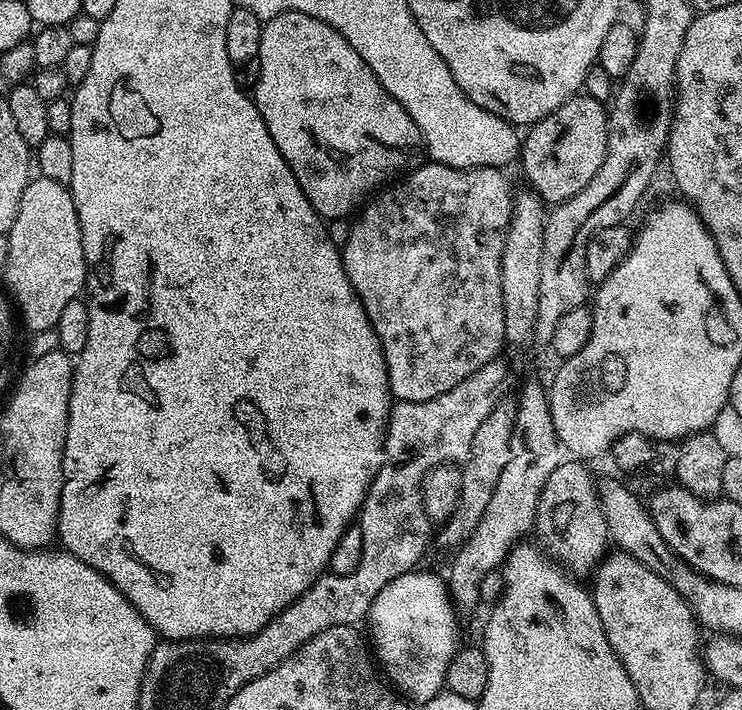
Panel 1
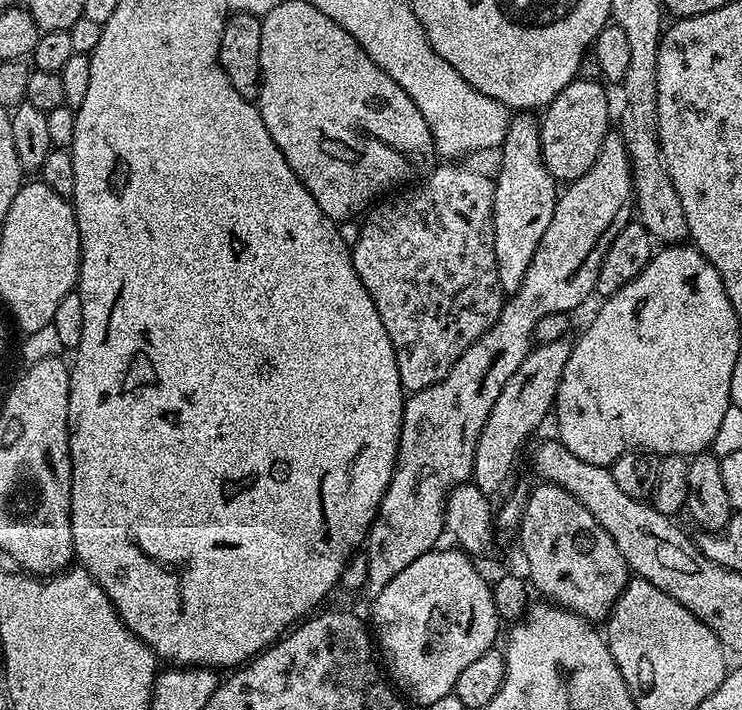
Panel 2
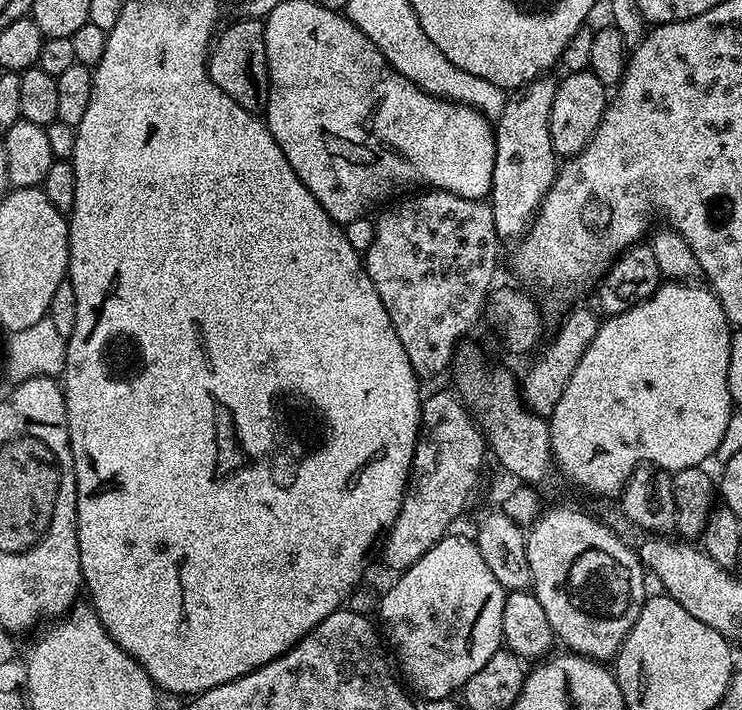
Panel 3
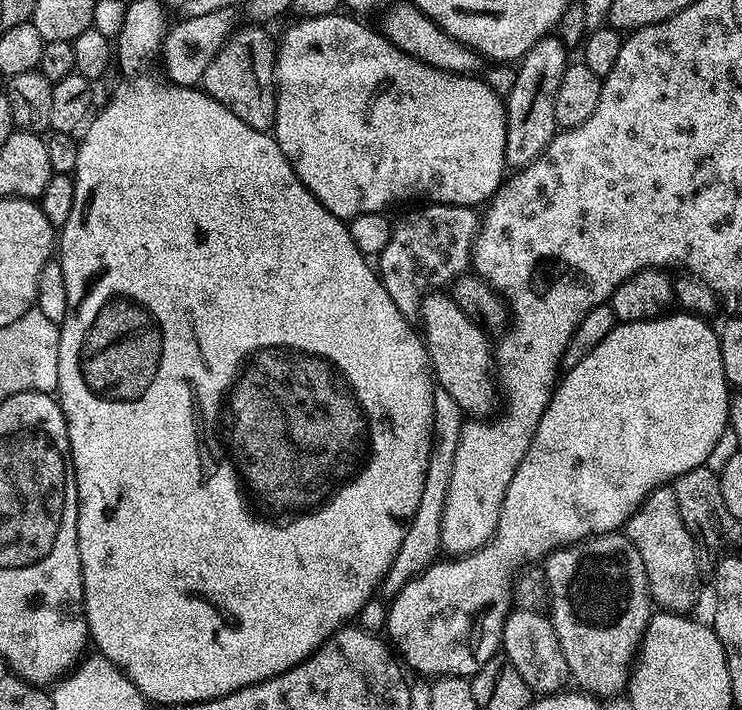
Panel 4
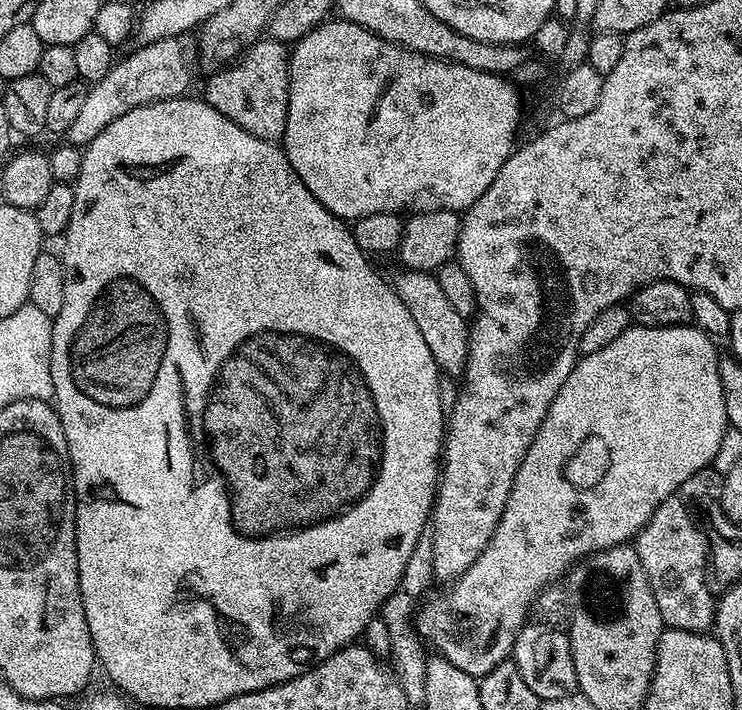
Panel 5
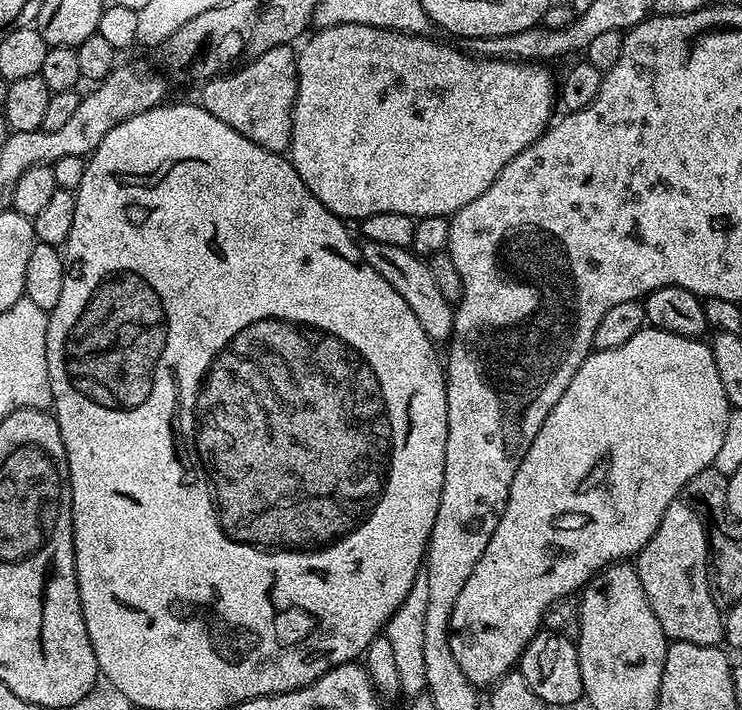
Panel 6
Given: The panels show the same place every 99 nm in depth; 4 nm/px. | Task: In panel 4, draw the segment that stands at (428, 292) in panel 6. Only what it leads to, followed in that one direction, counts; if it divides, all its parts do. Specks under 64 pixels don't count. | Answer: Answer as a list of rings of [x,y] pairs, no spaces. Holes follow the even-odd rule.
[[[433,293],[422,305],[424,330],[422,339],[427,345],[428,362],[435,383],[472,418],[488,418],[496,408],[498,376],[494,371],[494,348],[488,345],[489,333],[485,332],[457,306],[451,295]]]

